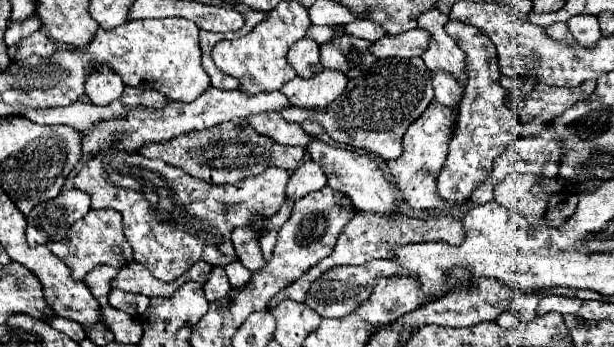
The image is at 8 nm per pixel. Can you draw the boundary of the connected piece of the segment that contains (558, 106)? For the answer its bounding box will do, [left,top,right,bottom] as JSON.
[511,79,597,137]

